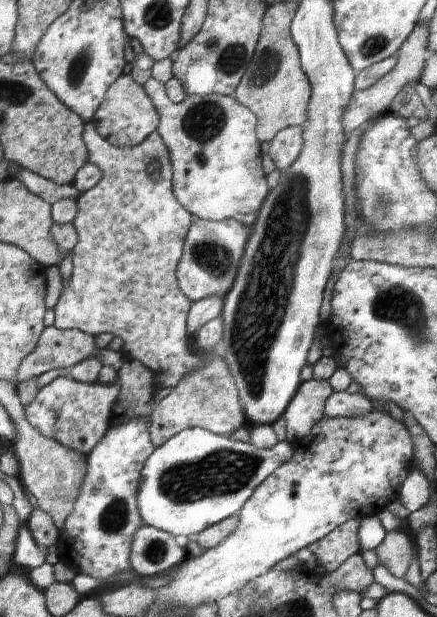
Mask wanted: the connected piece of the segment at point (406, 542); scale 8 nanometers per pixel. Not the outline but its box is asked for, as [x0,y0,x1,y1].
[374,531,416,579]

